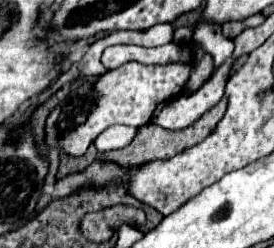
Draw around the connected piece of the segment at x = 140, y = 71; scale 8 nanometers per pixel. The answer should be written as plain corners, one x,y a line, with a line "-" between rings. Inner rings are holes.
198,43
194,47
194,63
182,67
176,65
140,65
140,63
126,63
118,69
108,71
102,77
84,79
82,85
74,95
62,101
46,121
46,143
48,147
56,147
66,151
68,155
80,157
86,153
88,145
110,125
128,125
128,127
142,127
150,123
154,109
160,103
168,103
170,99
182,95
184,83
188,81
190,71
194,69
196,61
204,55
-
130,121
130,123
124,123

